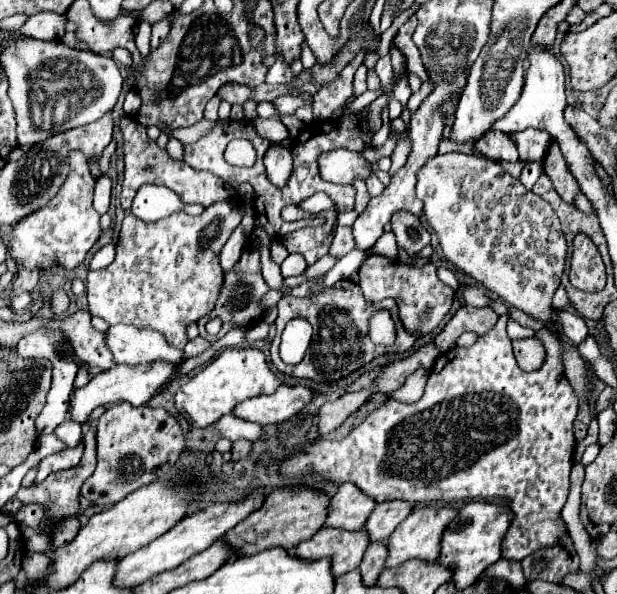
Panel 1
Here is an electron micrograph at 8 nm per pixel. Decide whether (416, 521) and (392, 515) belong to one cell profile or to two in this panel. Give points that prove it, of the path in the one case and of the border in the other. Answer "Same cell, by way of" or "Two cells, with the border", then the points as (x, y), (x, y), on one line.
Two cells, with the border (386, 541), (396, 530), (396, 527), (408, 517), (413, 508)

